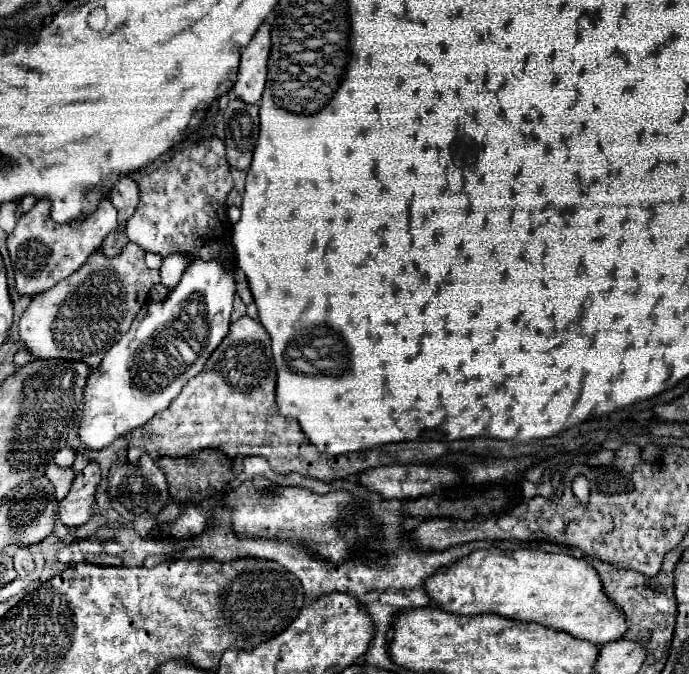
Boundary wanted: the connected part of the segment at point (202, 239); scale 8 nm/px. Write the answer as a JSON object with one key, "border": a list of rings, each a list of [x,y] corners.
{"border":[[[210,136],[206,142],[186,146],[182,152],[174,154],[158,170],[148,174],[148,184],[140,186],[140,202],[132,218],[126,222],[124,232],[130,242],[136,242],[146,252],[160,254],[162,258],[170,254],[194,256],[190,260],[222,260],[234,266],[234,246],[232,246],[232,224],[228,222],[226,196],[234,188],[230,166],[226,162],[224,142],[218,136]]]}

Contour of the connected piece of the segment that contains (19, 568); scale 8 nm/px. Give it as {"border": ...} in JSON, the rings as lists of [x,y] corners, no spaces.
{"border":[[[22,548],[14,554],[14,568],[18,572],[18,578],[26,578],[34,570],[34,558],[26,548]]]}

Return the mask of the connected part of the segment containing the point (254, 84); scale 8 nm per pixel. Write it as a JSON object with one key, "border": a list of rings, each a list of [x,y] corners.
{"border":[[[262,24],[250,44],[242,50],[242,62],[238,78],[232,86],[232,94],[246,104],[256,104],[262,98],[266,84],[266,64],[270,52],[270,26]]]}

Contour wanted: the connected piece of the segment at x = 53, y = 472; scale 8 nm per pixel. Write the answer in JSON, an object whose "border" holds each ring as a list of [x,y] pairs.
{"border":[[[48,464],[45,476],[48,476],[48,480],[54,484],[56,500],[60,502],[64,498],[64,494],[70,492],[70,486],[72,486],[72,480],[76,474],[72,468],[60,468],[54,464]]]}

